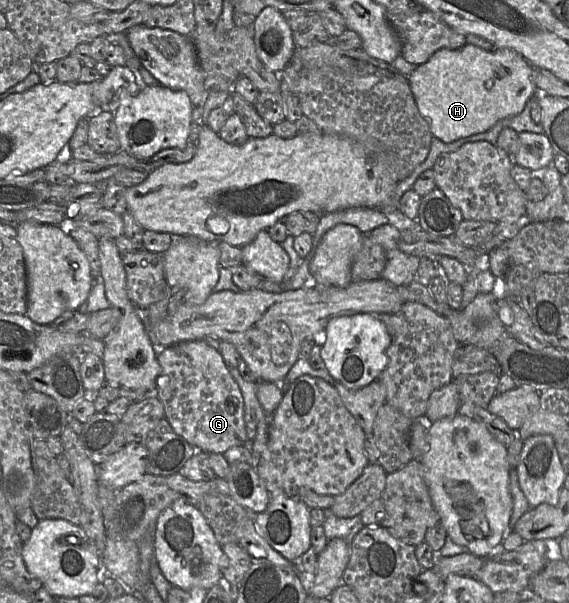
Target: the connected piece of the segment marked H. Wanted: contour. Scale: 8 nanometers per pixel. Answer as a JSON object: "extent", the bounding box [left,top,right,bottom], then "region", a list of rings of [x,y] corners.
{"extent":[407,43,538,143],"region":[[[468,43],[459,49],[436,51],[427,62],[418,65],[407,76],[407,81],[432,135],[445,143],[484,132],[498,121],[519,114],[538,92],[533,81],[533,66],[520,54],[499,47],[487,51]]]}

